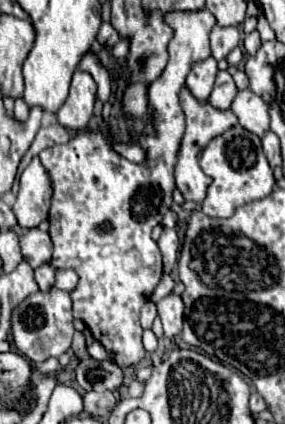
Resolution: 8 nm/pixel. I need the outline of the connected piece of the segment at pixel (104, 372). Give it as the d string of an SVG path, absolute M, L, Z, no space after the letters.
M79 330L73 336L71 348L81 358L81 364L77 368L77 382L81 388L105 392L105 390L117 390L123 384L123 372L115 362L111 362L111 360L97 362L91 356L87 356L85 338Z

